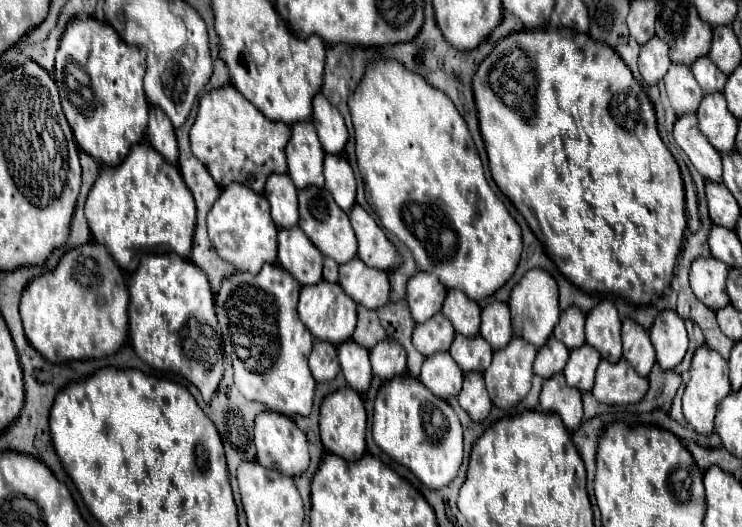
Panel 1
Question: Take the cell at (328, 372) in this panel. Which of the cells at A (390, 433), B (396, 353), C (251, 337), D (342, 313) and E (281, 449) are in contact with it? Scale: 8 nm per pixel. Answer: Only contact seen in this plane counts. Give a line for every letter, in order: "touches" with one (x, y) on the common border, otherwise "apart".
A: apart
B: apart
C: touches (308, 363)
D: touches (326, 341)
E: apart

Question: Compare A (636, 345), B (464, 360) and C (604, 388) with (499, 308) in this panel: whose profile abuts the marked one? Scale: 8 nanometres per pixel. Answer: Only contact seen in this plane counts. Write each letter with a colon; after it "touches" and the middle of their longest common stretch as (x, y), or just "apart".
A: apart
B: touches (486, 341)
C: apart

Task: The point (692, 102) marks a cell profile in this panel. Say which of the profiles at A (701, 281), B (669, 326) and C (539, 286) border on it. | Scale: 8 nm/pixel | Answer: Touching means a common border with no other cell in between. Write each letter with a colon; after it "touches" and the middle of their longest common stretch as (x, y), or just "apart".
A: apart
B: apart
C: apart

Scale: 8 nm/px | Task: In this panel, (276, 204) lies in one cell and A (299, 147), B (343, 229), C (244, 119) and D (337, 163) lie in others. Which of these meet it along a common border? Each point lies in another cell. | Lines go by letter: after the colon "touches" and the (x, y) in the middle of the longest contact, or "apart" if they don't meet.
A: touches (292, 181)
B: touches (297, 207)
C: touches (267, 178)
D: apart

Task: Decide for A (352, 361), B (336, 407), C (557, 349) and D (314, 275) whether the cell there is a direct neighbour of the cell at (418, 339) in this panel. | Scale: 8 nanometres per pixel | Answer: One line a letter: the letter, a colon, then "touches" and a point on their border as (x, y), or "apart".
A: apart
B: apart
C: apart
D: apart

